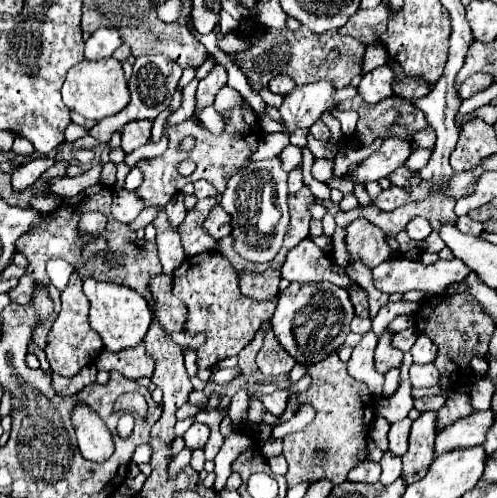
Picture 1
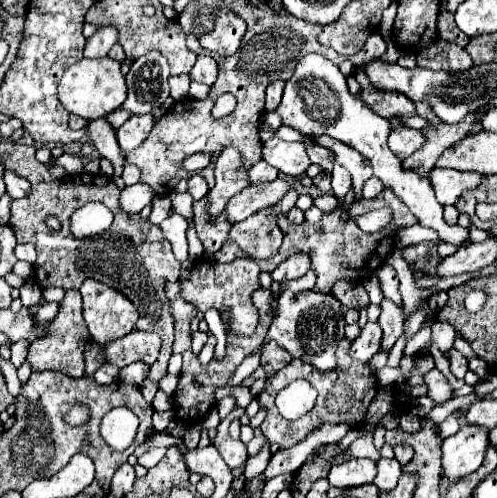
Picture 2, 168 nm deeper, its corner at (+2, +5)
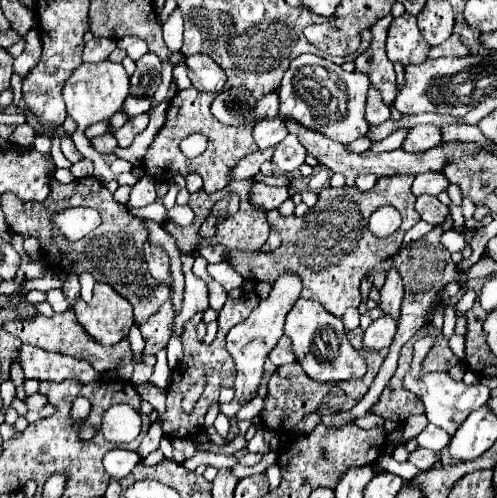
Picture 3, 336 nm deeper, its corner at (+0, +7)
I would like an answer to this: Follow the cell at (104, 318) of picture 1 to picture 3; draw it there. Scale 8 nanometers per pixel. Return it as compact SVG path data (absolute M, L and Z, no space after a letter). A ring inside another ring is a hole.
M106 283L94 285L90 303L76 299L72 309L78 323L102 345L114 345L122 341L134 323L132 305Z

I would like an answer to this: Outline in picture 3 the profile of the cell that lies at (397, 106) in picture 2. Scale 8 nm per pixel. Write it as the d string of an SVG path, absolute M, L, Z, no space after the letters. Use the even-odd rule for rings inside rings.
M392 15L382 17L378 23L374 23L372 31L372 43L370 47L356 57L356 71L366 73L370 77L372 87L376 87L382 93L382 99L386 105L390 105L398 91L396 91L396 75L394 75L394 65L390 63L386 55L386 35L388 27L392 23Z

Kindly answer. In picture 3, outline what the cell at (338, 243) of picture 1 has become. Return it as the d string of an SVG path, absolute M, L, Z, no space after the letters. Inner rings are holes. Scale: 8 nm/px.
M286 121L286 129L288 133L296 135L298 141L306 147L306 151L310 155L314 155L318 159L320 165L328 167L334 173L342 173L346 177L346 185L354 185L354 179L362 173L374 173L378 177L392 177L398 173L410 173L410 175L418 175L418 173L426 173L426 171L440 171L444 167L444 163L450 157L466 157L470 155L476 147L480 147L478 143L450 143L450 145L440 145L422 153L406 153L404 149L396 149L396 151L388 151L388 153L352 153L348 149L348 145L342 145L338 141L330 141L328 137L322 137L320 133L314 133L312 129L302 129L302 125L298 125L296 121Z

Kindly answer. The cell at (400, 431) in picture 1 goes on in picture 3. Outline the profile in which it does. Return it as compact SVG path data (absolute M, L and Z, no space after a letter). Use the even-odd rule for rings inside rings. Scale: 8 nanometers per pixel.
M418 447L418 449L408 457L408 461L414 463L420 471L426 471L426 469L434 467L434 465L440 461L440 453L430 451L430 449L424 449L424 447Z

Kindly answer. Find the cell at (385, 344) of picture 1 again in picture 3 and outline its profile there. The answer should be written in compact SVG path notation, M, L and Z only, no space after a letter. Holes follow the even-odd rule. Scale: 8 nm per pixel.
M392 267L386 273L386 283L380 291L380 309L386 315L392 315L394 319L400 317L400 305L402 305L402 295L404 295L404 285L400 273Z

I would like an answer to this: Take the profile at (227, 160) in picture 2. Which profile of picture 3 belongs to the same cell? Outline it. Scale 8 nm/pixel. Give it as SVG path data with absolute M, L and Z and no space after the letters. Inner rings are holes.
M264 149L264 151L256 151L248 157L244 157L236 167L234 167L234 173L232 173L232 179L238 181L238 179L252 179L258 171L260 171L260 165L264 161L270 161L272 159L272 153L274 149Z

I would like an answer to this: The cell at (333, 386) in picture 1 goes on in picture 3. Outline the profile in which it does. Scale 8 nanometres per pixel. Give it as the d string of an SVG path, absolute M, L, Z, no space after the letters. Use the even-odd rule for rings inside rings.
M358 327L354 331L348 331L348 341L364 351L364 359L368 363L368 371L362 379L356 379L356 381L342 381L342 383L316 383L316 381L310 381L310 377L302 371L302 367L298 363L290 363L290 365L282 365L276 369L276 373L270 377L270 383L268 383L268 395L266 395L266 403L264 403L264 409L260 413L264 425L272 427L272 429L292 429L306 413L310 411L316 411L320 415L330 415L330 413L338 413L336 411L336 403L338 401L350 401L350 405L356 405L364 393L368 391L368 387L372 385L380 365L382 365L382 357L376 353L376 351L368 351L364 349L362 345L362 337L364 337L364 331Z

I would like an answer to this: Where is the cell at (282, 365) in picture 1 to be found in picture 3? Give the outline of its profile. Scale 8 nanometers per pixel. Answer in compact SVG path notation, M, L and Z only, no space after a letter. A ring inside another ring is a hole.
M284 335L284 337L278 341L278 345L270 351L268 359L270 359L276 367L286 365L286 363L294 363L296 357L294 357L294 351L292 351L292 345L290 345L290 337Z

